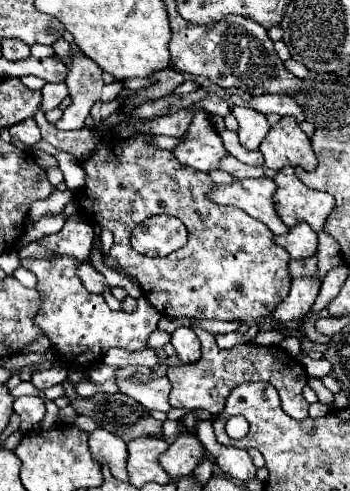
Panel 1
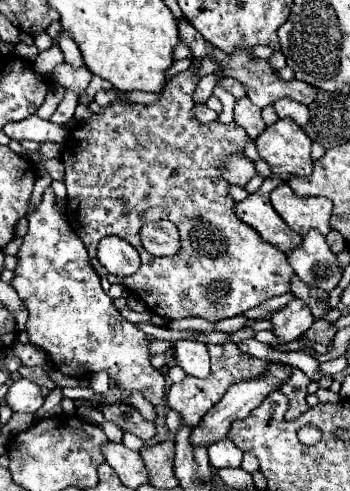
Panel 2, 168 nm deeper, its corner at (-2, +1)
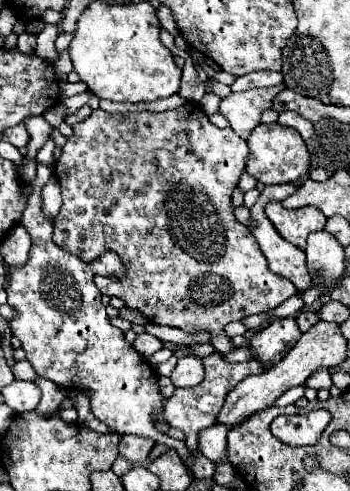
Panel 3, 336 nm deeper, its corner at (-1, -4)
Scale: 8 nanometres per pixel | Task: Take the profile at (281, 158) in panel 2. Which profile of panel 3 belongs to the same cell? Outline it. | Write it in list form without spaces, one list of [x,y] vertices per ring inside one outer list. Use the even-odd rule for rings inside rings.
[[[279,123],[257,125],[247,141],[249,141],[249,147],[251,147],[251,157],[247,159],[245,169],[257,181],[261,181],[265,185],[297,183],[301,177],[307,175],[307,171],[309,171],[309,153],[307,153],[305,141],[299,137],[299,133],[295,133],[295,129],[283,127]]]

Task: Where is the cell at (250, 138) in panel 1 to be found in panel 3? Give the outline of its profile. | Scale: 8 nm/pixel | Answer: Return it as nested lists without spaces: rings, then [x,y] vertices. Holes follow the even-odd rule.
[[[273,85],[273,87],[259,87],[259,89],[249,89],[243,93],[231,93],[225,97],[219,105],[219,113],[229,121],[231,129],[247,139],[251,131],[261,123],[261,113],[271,107],[273,97],[283,91],[285,85]]]

